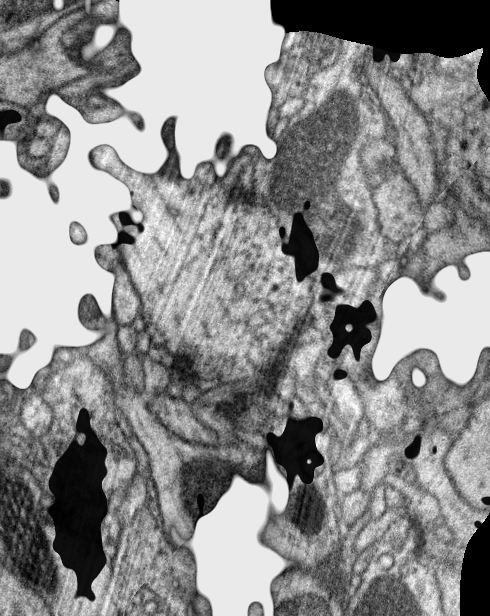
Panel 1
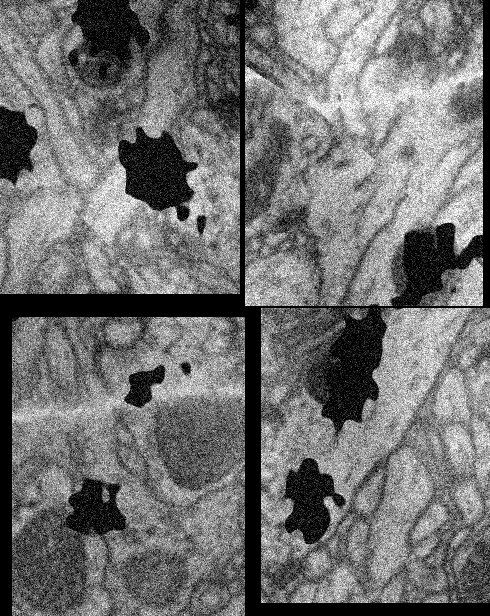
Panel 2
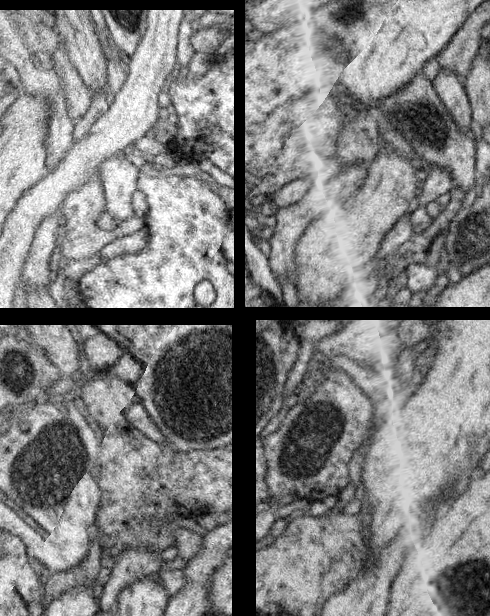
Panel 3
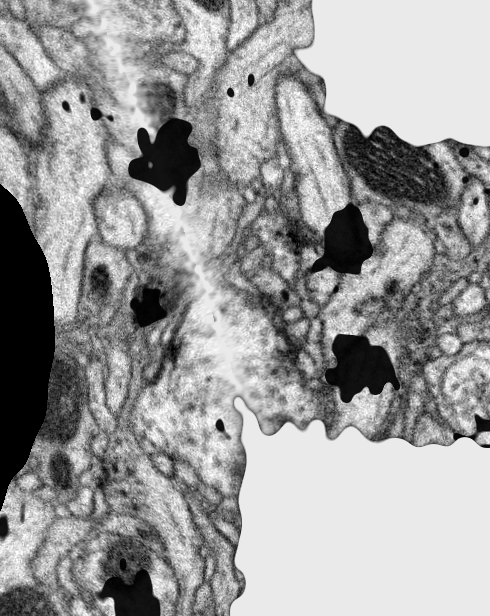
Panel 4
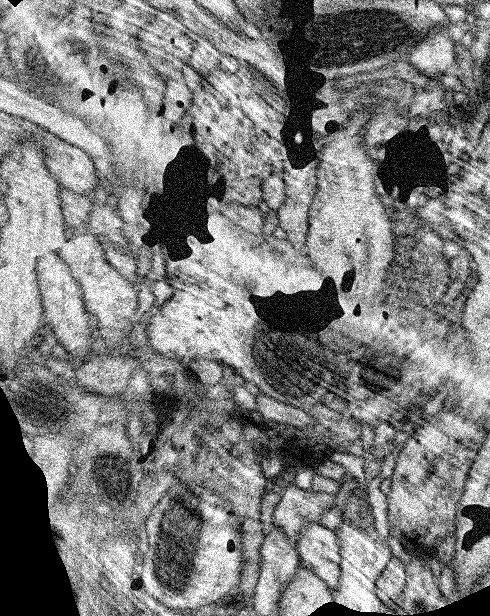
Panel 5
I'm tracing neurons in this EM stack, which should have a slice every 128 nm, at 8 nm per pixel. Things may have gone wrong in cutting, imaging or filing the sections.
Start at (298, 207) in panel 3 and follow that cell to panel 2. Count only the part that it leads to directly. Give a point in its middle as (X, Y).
(297, 17)

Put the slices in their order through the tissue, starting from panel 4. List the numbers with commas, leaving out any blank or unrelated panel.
4, 5, 3, 2, 1

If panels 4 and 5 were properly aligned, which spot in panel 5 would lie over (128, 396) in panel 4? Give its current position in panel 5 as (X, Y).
(151, 328)

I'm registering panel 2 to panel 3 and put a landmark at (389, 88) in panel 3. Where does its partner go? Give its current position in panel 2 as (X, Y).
(391, 418)

